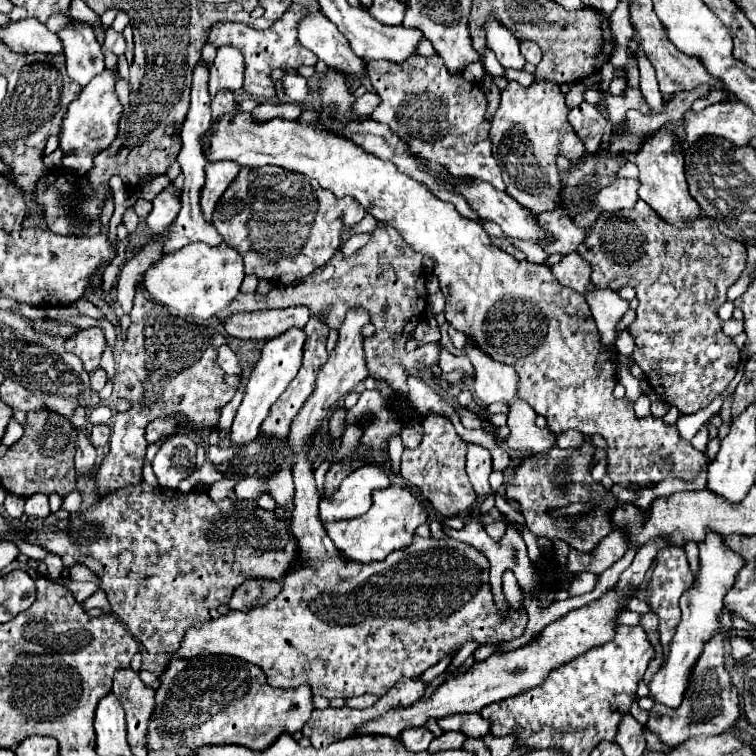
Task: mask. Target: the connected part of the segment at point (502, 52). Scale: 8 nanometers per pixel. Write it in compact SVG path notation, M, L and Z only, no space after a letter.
M496 14L488 16L488 20L484 22L482 28L486 32L486 46L496 52L498 62L504 68L522 70L524 64L526 64L526 60L524 60L524 56L520 52L520 42L518 42L518 38L508 28L504 28L496 20Z

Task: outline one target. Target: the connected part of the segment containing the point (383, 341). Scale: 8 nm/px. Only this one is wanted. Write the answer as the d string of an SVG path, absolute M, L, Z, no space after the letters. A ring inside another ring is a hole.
M388 224L376 226L366 246L356 254L344 256L338 248L328 264L316 268L312 276L302 278L292 284L274 284L268 294L250 292L240 294L232 304L220 310L218 318L224 322L236 312L256 312L288 306L308 306L312 314L326 312L326 322L332 330L340 330L346 312L362 308L370 314L370 322L376 332L370 338L364 338L366 368L370 376L390 382L394 392L408 392L406 378L410 370L430 370L440 360L440 344L420 344L412 352L404 352L404 344L414 338L414 330L424 322L426 316L426 276L420 264L422 256L412 250L410 244L404 244L402 236Z

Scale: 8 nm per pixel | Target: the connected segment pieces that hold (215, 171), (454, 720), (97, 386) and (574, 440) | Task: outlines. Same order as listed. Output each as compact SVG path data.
M228 160L206 164L206 184L200 190L200 208L202 208L202 214L204 214L206 222L210 222L216 200L224 194L228 184L236 178L238 170L240 170L240 166L232 164Z
M460 712L460 714L452 714L452 716L444 716L438 720L438 726L448 732L448 730L460 730L466 736L474 736L480 738L484 734L488 734L488 720L484 720L480 714L470 714L470 712Z
M96 368L94 372L90 372L90 382L92 382L92 388L94 388L96 392L100 392L100 390L104 388L106 380L108 380L108 376L106 376L106 372L104 372L102 368Z
M576 430L564 432L562 436L558 436L558 446L564 448L564 450L568 450L568 448L576 450L576 448L580 448L582 444L584 444L584 436L582 436L580 432L576 432Z

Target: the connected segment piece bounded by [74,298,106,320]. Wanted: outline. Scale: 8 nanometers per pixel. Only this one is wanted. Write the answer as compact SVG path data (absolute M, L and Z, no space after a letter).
M80 298L76 304L74 304L82 314L86 314L86 316L92 316L92 318L98 318L98 320L104 320L106 316L102 314L102 310L98 308L98 306L94 306L90 300L86 300L86 298Z

